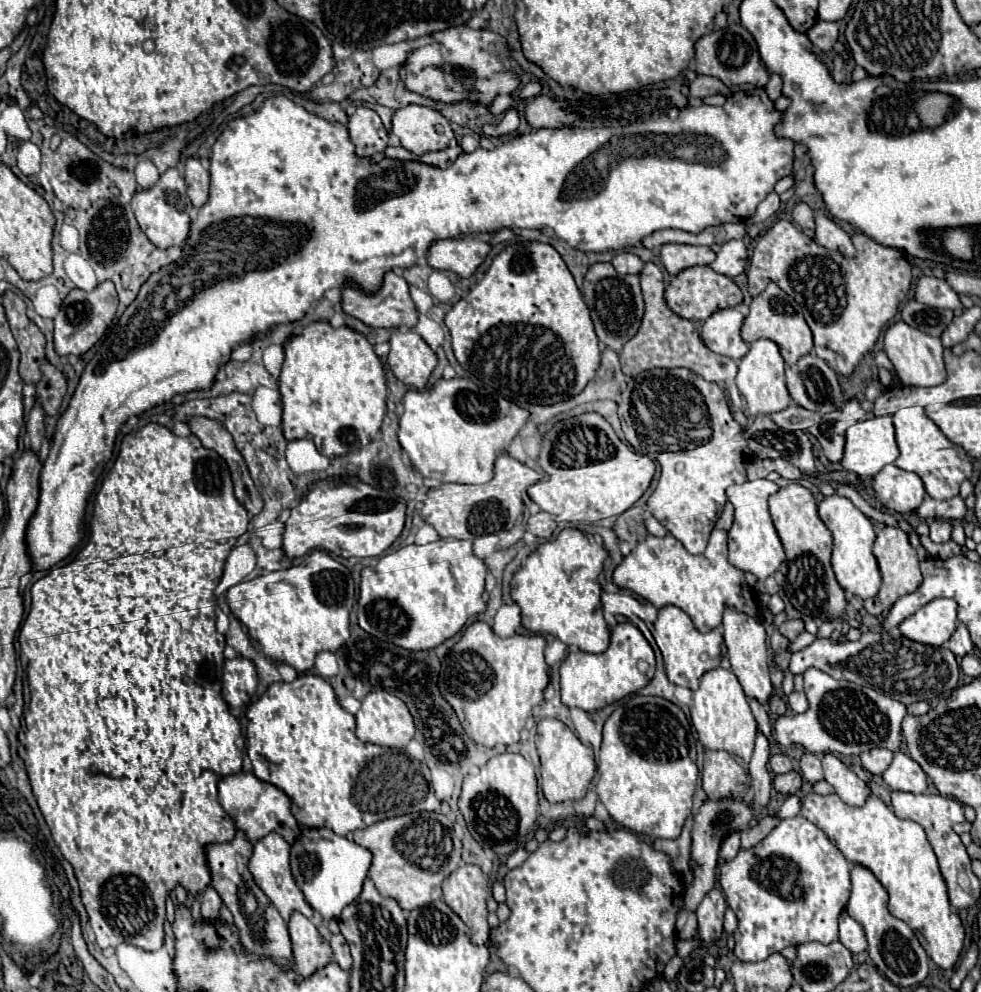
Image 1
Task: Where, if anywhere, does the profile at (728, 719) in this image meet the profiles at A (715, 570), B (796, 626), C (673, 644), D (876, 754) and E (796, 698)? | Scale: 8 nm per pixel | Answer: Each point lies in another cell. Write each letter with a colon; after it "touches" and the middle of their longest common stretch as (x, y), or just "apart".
A: apart
B: apart
C: touches (703, 674)
D: apart
E: apart

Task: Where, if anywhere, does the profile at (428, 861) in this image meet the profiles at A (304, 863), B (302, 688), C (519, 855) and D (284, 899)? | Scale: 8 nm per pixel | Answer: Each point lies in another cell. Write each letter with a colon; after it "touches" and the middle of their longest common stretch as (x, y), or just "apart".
A: touches (367, 850)
B: touches (393, 816)
C: apart
D: apart

